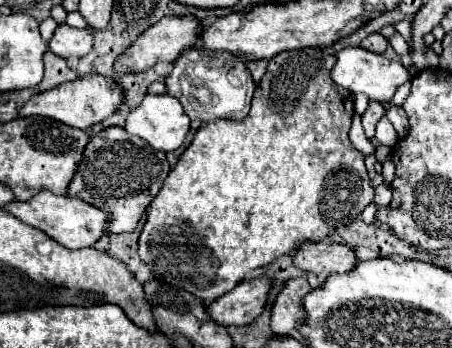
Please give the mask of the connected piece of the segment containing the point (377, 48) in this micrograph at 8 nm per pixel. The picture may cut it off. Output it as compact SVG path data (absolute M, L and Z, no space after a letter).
M372 33L362 41L362 47L368 51L374 51L374 53L384 53L388 47L388 39L380 33Z

